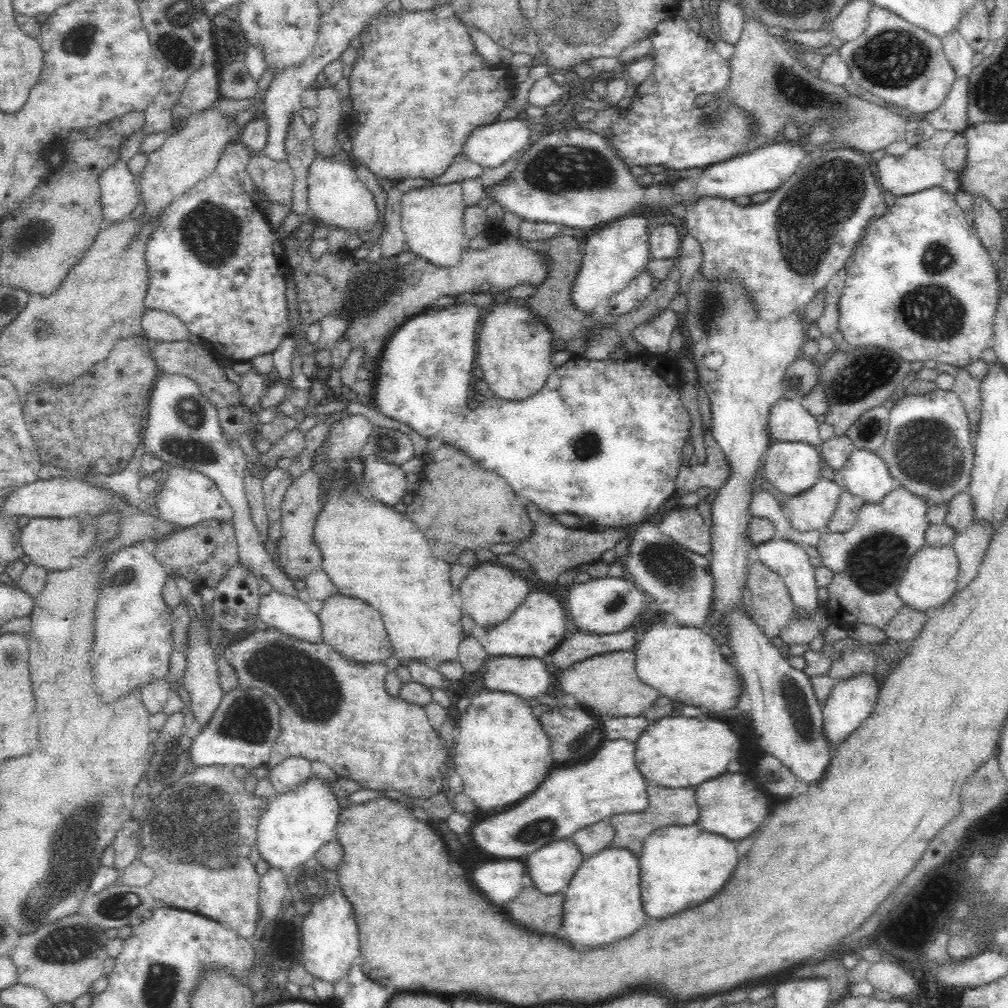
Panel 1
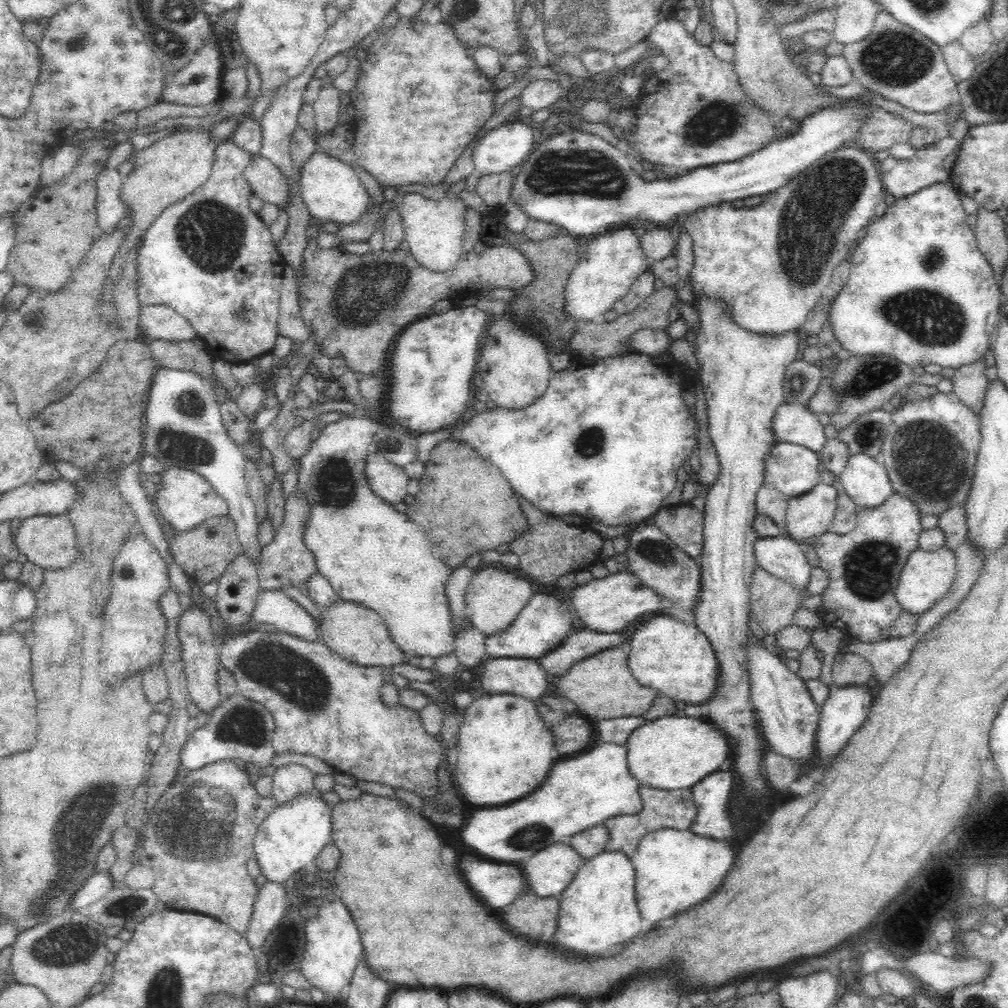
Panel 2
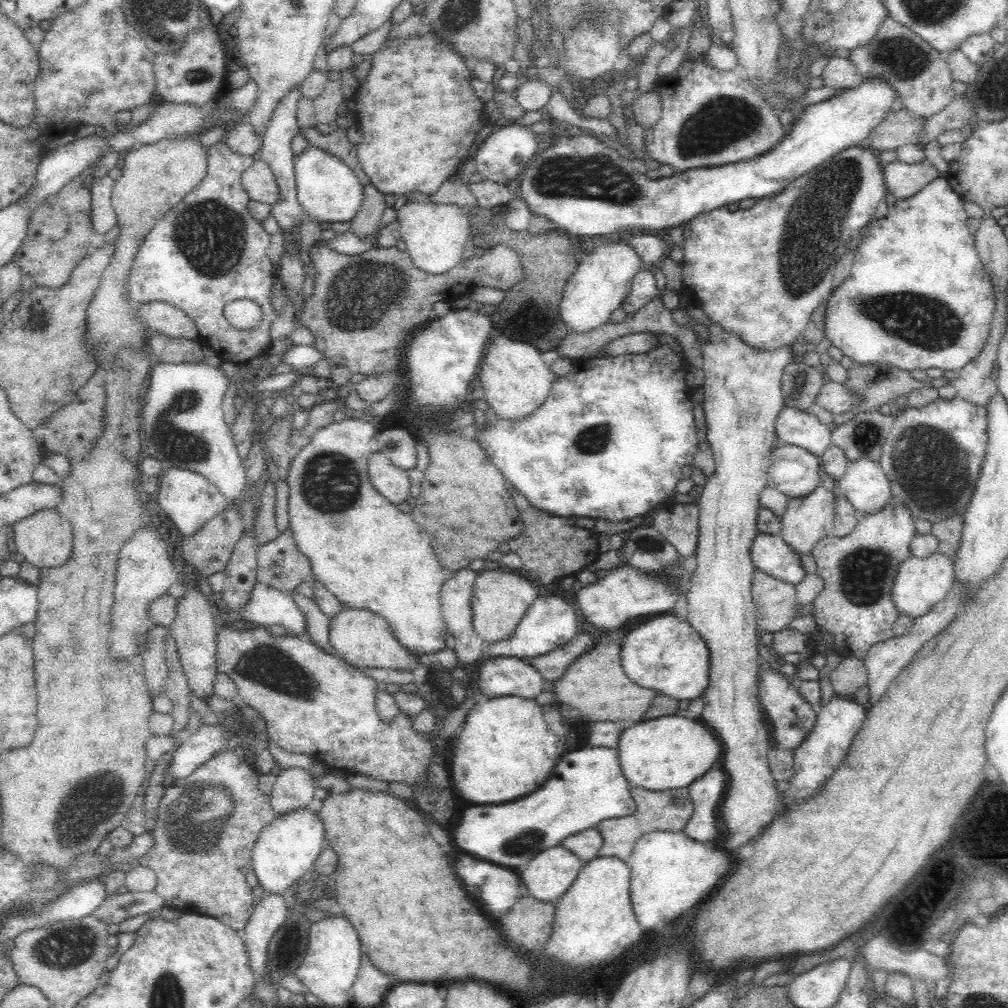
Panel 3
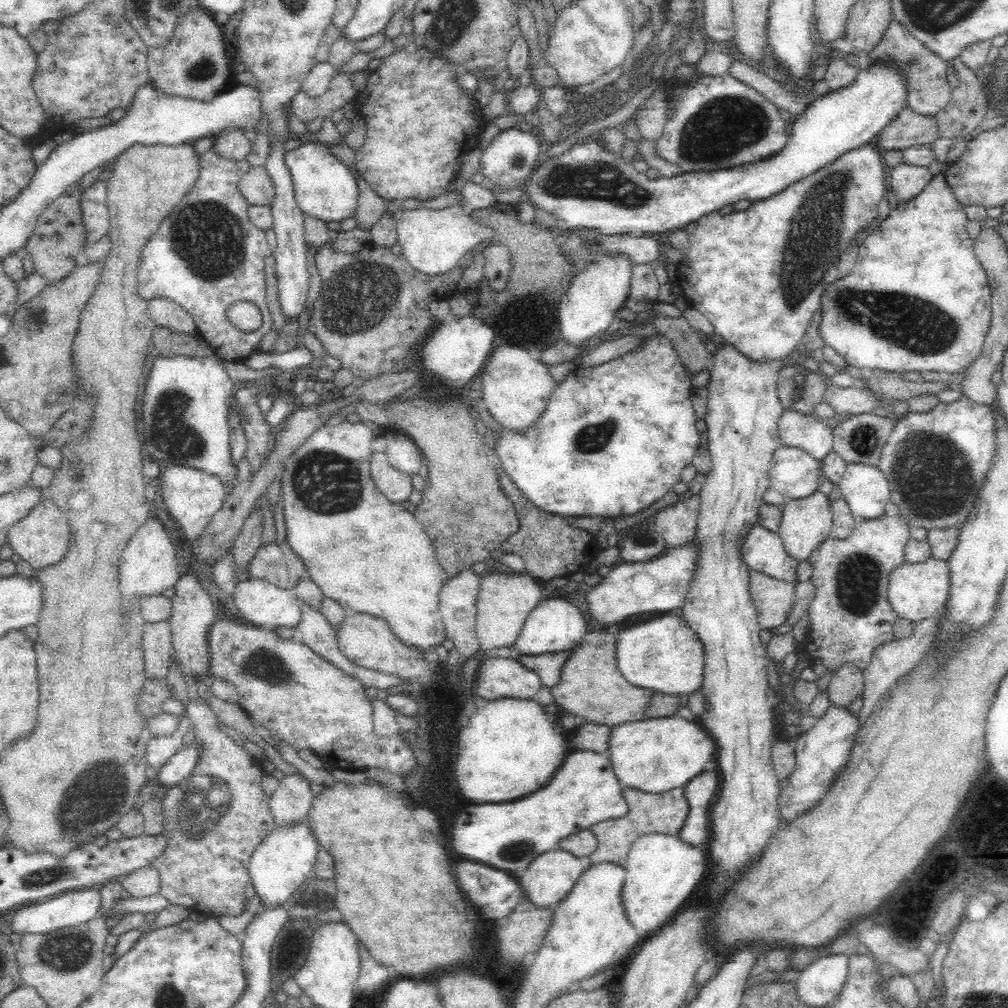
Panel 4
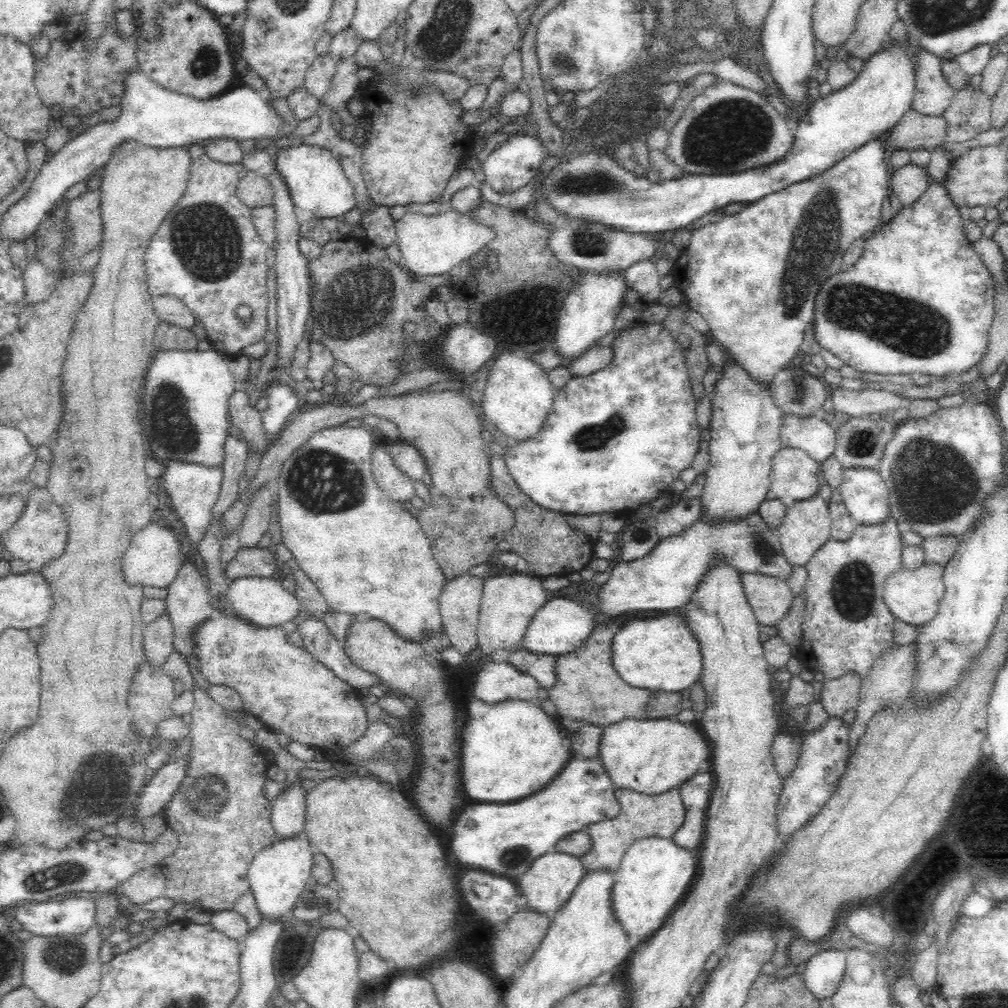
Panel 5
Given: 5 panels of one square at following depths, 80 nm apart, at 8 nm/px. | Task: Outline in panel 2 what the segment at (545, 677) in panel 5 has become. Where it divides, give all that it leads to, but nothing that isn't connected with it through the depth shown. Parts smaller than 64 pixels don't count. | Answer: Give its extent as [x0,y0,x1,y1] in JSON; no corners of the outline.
[536,629,630,676]

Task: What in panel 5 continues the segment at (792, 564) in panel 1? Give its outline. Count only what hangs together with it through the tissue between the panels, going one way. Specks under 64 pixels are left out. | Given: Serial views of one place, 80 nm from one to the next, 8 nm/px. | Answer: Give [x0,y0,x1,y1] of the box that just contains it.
[598,504,793,618]

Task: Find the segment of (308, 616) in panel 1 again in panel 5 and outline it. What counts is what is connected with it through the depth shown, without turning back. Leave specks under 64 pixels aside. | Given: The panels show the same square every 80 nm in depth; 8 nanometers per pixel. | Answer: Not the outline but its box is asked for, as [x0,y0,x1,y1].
[226,577,301,627]

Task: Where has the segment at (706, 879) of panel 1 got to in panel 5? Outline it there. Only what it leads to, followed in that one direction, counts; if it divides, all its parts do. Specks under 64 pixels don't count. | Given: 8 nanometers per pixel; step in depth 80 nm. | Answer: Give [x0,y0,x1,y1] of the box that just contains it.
[610,837,699,949]

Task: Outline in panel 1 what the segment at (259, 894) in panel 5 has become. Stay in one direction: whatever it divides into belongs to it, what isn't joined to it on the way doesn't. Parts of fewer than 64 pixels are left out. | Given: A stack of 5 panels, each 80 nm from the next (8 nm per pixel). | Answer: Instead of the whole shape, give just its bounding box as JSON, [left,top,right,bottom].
[256,776,341,873]

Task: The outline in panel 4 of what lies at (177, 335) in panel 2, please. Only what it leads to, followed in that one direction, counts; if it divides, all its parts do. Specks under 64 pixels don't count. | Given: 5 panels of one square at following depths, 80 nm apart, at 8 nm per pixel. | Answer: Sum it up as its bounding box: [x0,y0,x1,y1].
[147,297,199,337]

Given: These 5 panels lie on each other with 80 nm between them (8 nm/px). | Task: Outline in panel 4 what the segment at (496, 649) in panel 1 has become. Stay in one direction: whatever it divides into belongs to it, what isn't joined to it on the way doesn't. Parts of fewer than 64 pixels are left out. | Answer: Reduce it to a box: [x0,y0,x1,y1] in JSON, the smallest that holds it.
[510,598,588,655]

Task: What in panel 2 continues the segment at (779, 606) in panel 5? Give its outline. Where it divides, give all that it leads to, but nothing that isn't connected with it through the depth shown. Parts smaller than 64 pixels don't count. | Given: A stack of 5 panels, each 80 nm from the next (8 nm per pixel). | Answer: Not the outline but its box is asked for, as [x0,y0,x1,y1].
[751,566,800,634]

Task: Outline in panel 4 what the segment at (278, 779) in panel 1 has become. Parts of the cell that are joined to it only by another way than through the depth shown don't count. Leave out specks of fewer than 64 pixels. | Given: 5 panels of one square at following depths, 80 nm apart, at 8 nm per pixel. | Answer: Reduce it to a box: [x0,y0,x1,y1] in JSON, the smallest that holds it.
[269,774,312,827]

